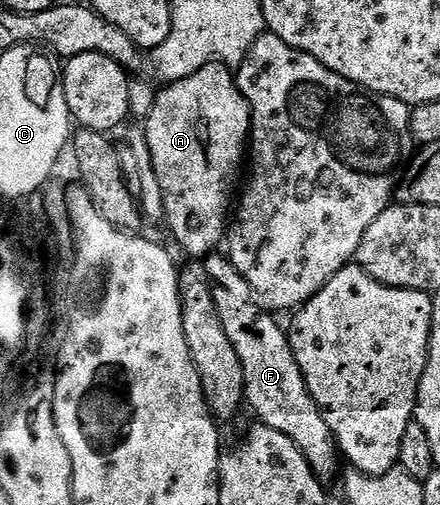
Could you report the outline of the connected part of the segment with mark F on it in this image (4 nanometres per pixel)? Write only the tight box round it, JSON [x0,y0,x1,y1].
[204,252,343,484]

